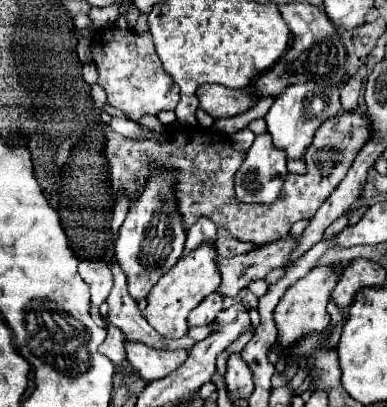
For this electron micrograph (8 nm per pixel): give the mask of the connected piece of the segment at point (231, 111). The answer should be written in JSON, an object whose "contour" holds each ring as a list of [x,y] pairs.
{"contour":[[[218,84],[200,86],[198,100],[200,100],[200,108],[206,110],[206,114],[210,114],[212,118],[238,116],[254,104],[252,94],[248,90],[230,90]]]}

